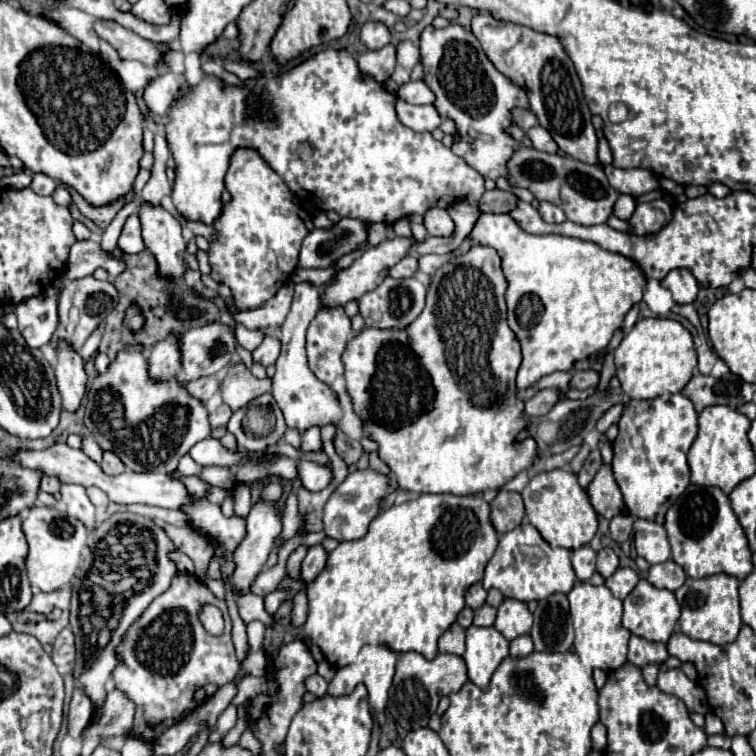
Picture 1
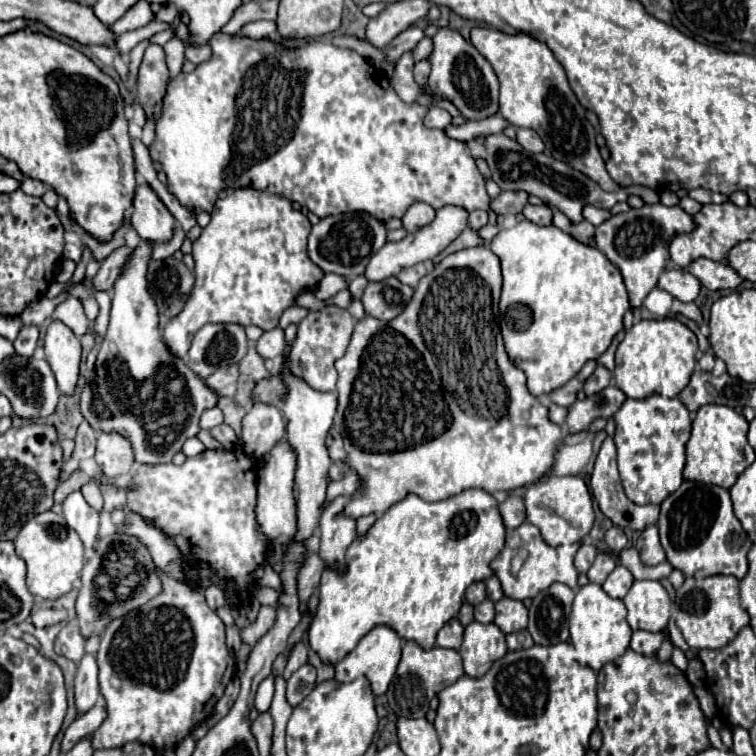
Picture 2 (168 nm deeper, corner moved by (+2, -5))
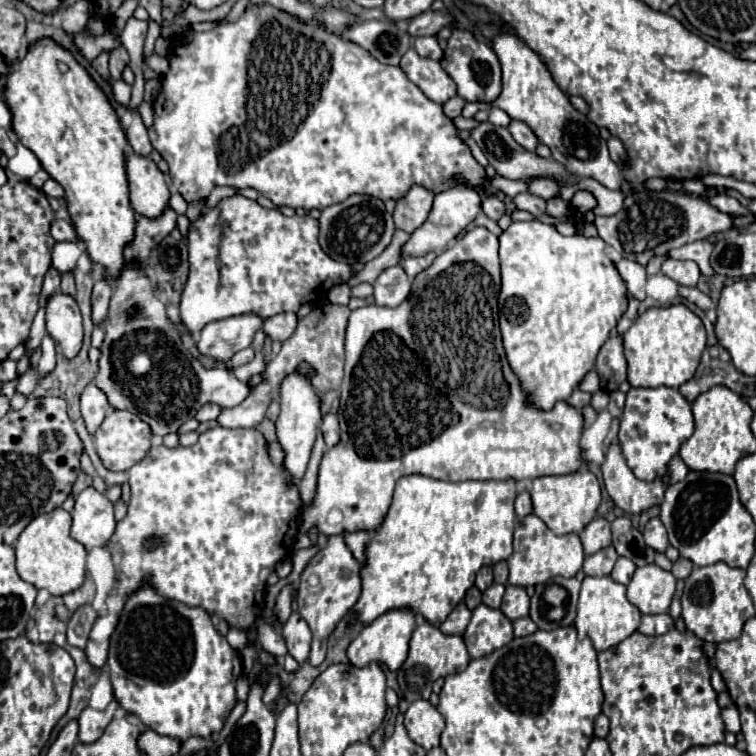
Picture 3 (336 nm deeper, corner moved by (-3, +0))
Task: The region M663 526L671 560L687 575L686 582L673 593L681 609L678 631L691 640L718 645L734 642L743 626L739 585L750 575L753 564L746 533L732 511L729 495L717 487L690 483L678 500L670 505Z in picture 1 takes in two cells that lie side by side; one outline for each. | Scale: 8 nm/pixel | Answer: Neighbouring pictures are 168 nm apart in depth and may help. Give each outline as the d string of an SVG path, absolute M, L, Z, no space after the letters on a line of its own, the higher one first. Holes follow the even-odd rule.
M690 483L678 500L670 505L663 526L671 549L671 560L684 570L687 577L700 579L728 574L742 581L752 572L752 551L746 533L732 511L729 495L720 488Z
M714 574L707 578L687 577L686 582L673 594L681 609L678 631L691 640L728 644L734 642L743 626L739 603L739 585L741 581L728 574Z

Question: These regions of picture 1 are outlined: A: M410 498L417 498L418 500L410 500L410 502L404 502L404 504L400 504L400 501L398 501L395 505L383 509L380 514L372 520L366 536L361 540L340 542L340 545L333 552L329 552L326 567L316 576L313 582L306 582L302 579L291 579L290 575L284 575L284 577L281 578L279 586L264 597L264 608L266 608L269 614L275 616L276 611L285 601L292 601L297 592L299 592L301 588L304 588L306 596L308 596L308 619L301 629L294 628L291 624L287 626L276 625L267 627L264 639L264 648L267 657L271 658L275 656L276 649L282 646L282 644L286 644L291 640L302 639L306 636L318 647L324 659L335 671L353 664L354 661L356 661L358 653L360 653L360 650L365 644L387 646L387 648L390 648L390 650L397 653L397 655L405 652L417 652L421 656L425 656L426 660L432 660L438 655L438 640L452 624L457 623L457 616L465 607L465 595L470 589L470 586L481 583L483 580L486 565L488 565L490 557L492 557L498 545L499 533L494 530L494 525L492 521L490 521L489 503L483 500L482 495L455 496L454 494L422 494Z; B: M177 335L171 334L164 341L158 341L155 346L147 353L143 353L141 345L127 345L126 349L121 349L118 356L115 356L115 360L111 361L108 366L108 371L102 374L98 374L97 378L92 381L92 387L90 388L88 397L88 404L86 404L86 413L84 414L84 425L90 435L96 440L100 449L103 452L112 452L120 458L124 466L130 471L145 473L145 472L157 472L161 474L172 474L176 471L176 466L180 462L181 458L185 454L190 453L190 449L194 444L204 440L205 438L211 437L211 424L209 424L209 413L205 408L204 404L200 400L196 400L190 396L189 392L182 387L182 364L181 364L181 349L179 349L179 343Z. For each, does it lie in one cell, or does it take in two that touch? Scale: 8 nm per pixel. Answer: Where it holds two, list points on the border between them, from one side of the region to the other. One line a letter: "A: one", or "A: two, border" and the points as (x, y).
A: one
B: two, border (145, 353), (146, 370), (154, 380), (176, 378), (180, 380)

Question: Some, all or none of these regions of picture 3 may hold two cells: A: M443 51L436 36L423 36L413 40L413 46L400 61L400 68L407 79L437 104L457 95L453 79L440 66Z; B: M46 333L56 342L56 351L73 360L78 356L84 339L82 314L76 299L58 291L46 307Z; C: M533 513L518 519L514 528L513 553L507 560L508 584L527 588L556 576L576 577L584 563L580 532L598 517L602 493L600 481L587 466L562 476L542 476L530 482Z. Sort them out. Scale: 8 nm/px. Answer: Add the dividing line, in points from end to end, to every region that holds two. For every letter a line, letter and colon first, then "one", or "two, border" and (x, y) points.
A: two, border (413, 46), (418, 55), (439, 61)
B: one
C: two, border (531, 513), (534, 513), (556, 534), (575, 532), (578, 535)

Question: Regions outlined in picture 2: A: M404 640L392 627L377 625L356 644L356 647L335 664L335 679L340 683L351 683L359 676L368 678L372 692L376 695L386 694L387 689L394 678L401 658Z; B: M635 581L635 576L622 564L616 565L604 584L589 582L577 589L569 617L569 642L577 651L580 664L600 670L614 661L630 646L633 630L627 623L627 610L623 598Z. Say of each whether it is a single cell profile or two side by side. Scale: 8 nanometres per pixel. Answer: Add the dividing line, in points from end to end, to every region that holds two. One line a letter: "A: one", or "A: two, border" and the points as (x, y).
A: one
B: two, border (602, 584), (601, 586), (612, 597), (622, 599)

